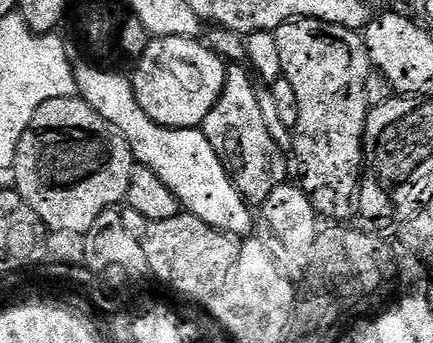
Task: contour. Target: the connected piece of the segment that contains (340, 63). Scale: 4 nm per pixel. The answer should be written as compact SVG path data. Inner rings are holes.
M289 20L273 32L280 50L281 79L292 86L298 103L298 121L292 129L294 148L292 160L298 163L302 175L300 187L308 194L319 217L330 222L346 222L356 208L356 193L360 187L364 167L362 139L366 137L368 105L364 86L372 65L365 39L355 29L329 24L323 20Z

